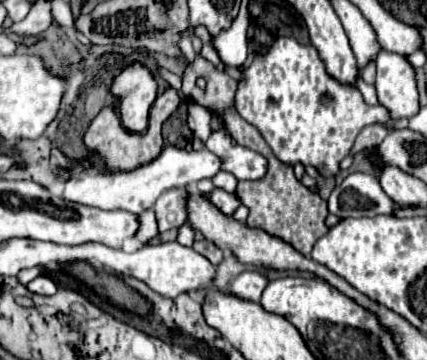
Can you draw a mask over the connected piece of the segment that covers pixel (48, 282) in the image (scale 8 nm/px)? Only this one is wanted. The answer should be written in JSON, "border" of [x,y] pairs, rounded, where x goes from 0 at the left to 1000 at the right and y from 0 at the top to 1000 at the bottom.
{"border":[[[94,764],[94,769],[84,769],[80,781],[70,781],[70,786],[66,786],[66,803],[70,803],[75,814],[89,814],[89,819],[126,819],[126,814],[136,808],[131,786],[126,786],[117,769],[108,769],[108,764]]]}

